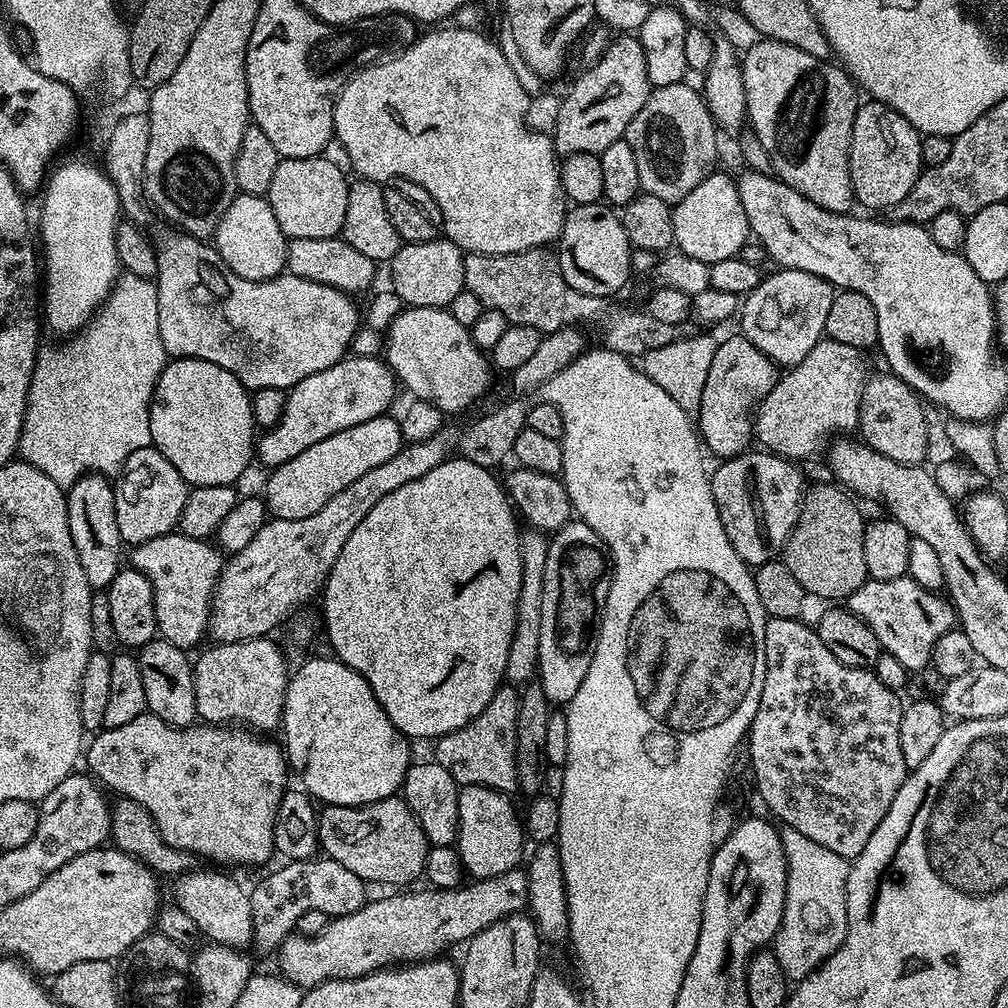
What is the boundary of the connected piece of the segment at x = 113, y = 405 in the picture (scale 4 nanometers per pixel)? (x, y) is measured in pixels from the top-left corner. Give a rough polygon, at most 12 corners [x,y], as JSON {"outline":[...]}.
{"outline":[[125,271],[39,349],[19,459],[67,490],[152,444],[170,359]]}

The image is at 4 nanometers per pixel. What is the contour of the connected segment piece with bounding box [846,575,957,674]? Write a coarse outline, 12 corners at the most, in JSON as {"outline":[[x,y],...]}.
{"outline":[[909,575],[870,578],[846,606],[912,674],[957,623]]}

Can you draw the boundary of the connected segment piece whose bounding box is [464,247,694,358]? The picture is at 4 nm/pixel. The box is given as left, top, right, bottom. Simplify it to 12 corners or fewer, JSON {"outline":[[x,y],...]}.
{"outline":[[547,247],[467,253],[464,286],[541,334],[597,324],[643,358],[691,323],[627,312],[566,282]]}

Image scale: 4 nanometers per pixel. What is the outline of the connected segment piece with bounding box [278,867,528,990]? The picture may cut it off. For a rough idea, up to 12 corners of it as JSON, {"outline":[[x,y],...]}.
{"outline":[[511,868],[369,899],[280,943],[283,979],[439,957],[528,907]]}

